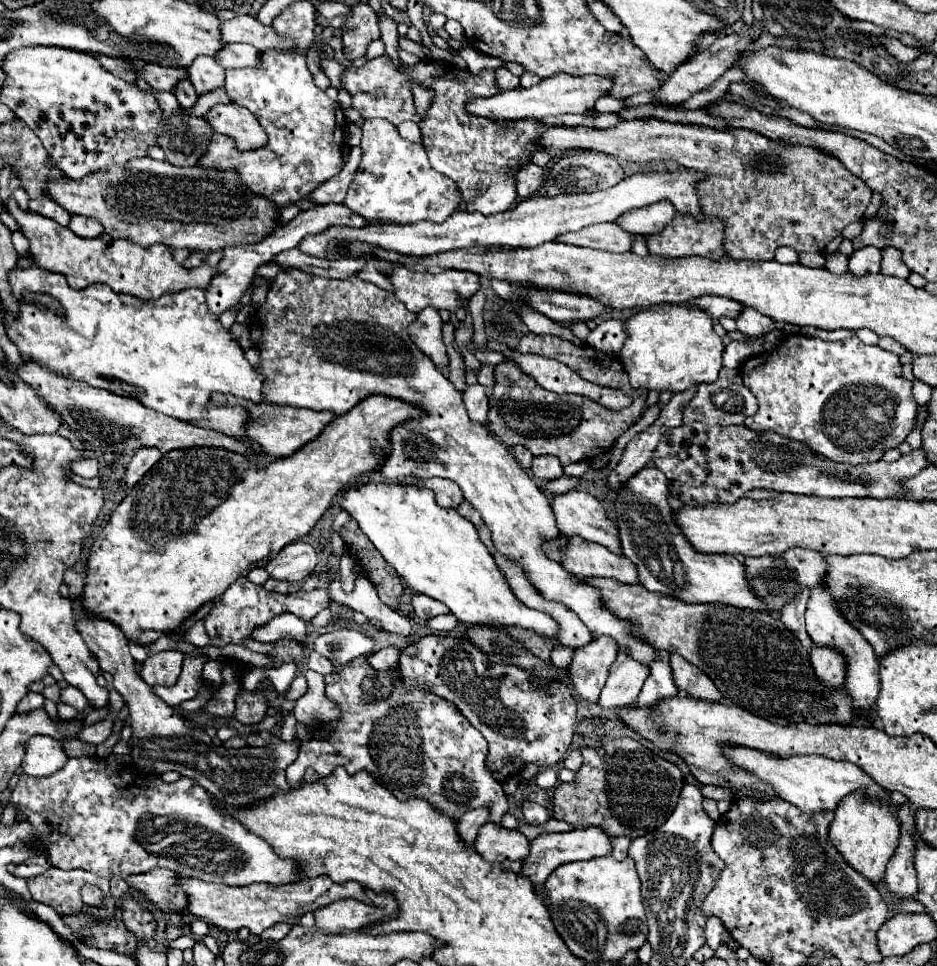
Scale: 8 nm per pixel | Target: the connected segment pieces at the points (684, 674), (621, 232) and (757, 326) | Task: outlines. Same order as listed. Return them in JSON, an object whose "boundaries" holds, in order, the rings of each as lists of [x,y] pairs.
{"boundaries":[[[[672,654],[670,666],[672,666],[672,672],[674,672],[676,686],[680,690],[684,690],[686,694],[690,694],[694,698],[708,700],[708,702],[718,702],[722,698],[718,688],[714,686],[714,682],[702,670],[698,670],[694,664],[686,662],[686,658]]],[[[616,222],[594,224],[594,226],[582,228],[578,232],[566,232],[562,236],[558,236],[558,240],[564,244],[600,248],[606,252],[628,252],[636,238],[638,238],[638,234],[632,234],[624,228],[620,228]]],[[[744,308],[736,320],[736,328],[746,336],[762,336],[774,328],[774,320],[752,308]]]]}

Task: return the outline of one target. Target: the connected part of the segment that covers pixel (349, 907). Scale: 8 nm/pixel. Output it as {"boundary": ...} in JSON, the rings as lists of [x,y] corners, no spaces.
{"boundary":[[[366,889],[366,894],[372,904],[364,904],[362,900],[340,900],[324,910],[316,910],[316,928],[324,932],[358,930],[360,926],[378,922],[396,912],[396,902],[390,894],[376,894],[370,889]]]}

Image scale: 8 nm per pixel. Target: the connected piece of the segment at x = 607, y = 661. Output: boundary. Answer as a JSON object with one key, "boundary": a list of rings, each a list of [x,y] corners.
{"boundary":[[[602,636],[590,644],[574,650],[574,658],[568,666],[572,686],[580,700],[596,704],[602,686],[608,678],[608,668],[616,660],[618,648],[612,638]]]}

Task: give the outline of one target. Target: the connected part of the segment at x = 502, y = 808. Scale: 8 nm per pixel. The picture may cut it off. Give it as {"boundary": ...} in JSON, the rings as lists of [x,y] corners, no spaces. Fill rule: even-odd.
{"boundary":[[[356,658],[350,662],[350,666],[344,668],[338,676],[326,676],[326,698],[336,702],[336,706],[342,712],[340,720],[330,722],[330,734],[326,740],[310,740],[300,746],[300,754],[296,762],[288,768],[288,784],[298,786],[300,780],[304,778],[304,770],[312,766],[318,774],[326,776],[330,774],[336,766],[344,766],[350,774],[356,774],[358,770],[368,770],[382,786],[386,786],[396,798],[424,798],[428,800],[434,808],[444,812],[446,816],[458,820],[466,810],[474,810],[478,806],[488,806],[490,808],[490,822],[500,822],[502,814],[508,810],[508,800],[506,794],[500,786],[500,782],[486,770],[486,740],[484,736],[470,724],[466,718],[462,718],[460,710],[442,700],[436,698],[436,694],[430,694],[426,690],[406,690],[402,686],[402,678],[394,674],[392,678],[392,692],[390,698],[370,698],[364,694],[362,682],[372,680],[374,690],[378,690],[378,680],[376,680],[376,670],[368,664],[366,658]]]}

